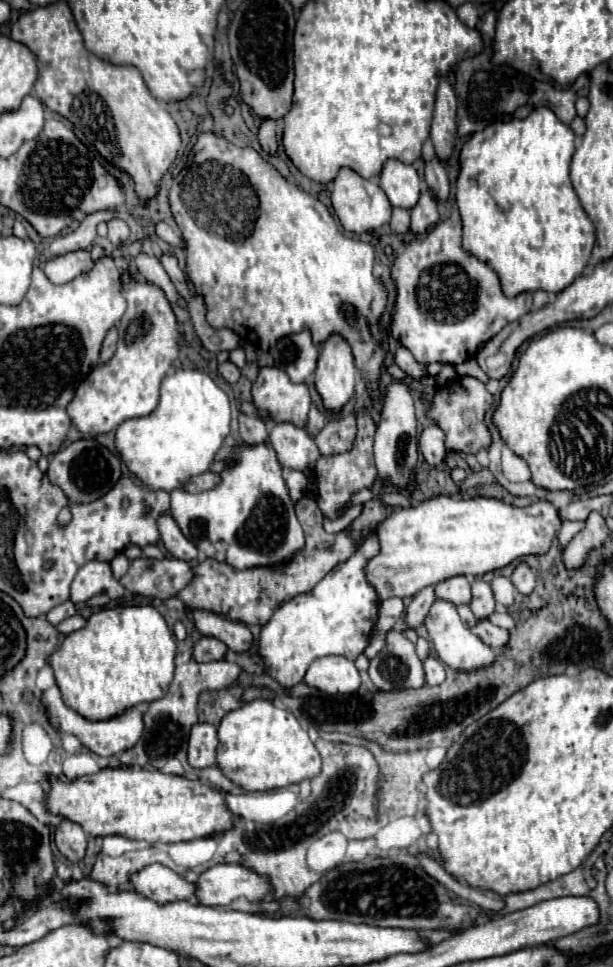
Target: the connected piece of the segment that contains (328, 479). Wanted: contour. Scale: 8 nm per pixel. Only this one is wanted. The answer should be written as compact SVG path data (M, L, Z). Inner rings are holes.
M362 408L356 414L358 420L358 434L354 440L354 446L348 452L342 454L332 454L332 456L320 456L314 468L314 476L318 482L318 494L316 494L316 504L320 506L320 512L324 518L336 520L344 516L344 512L352 504L352 496L360 492L362 488L370 488L374 482L380 482L374 458L372 458L372 444L374 444L374 434L376 434L376 422L372 420L370 412Z

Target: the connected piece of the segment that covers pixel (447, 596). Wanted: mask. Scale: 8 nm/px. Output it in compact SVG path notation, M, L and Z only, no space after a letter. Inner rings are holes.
M452 576L436 584L436 596L452 604L468 604L470 602L470 582L466 576Z

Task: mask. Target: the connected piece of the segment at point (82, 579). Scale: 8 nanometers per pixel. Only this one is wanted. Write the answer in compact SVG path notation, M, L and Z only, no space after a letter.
M92 560L84 564L72 582L72 602L84 602L92 598L94 594L106 594L112 600L118 600L124 596L124 586L120 584L118 578L114 578L112 568L108 562Z

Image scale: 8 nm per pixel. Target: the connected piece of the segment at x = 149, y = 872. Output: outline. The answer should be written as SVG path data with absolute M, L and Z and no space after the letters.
M150 864L144 870L132 874L130 884L136 892L158 904L194 898L194 884L162 864Z

